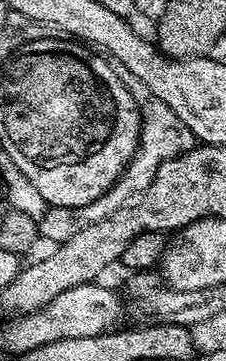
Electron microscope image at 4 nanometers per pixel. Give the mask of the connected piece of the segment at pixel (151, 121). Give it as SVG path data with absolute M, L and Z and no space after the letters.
M113 57L113 59L116 62L114 76L117 76L118 80L123 82L123 86L127 88L132 98L139 104L141 132L139 147L137 147L136 154L129 162L127 169L123 171L118 181L103 196L99 197L98 200L91 201L88 205L108 206L108 210L104 210L104 218L113 215L116 210L138 199L149 188L162 163L189 152L196 144L190 128L186 128L182 120L179 120L178 116L166 107L166 104L162 104L157 98L151 97L145 85L142 84L142 80L138 80L134 72L127 70L122 60L117 57Z

